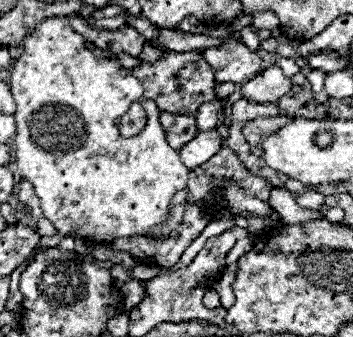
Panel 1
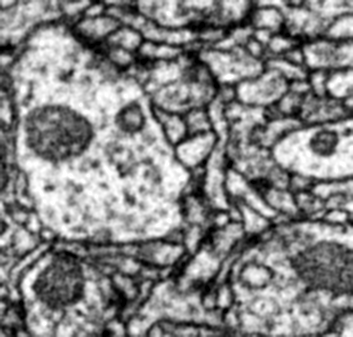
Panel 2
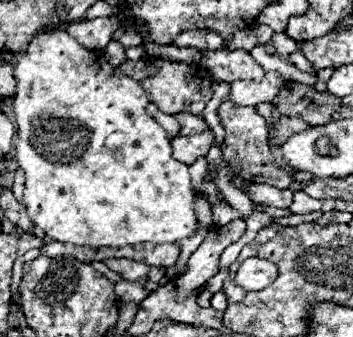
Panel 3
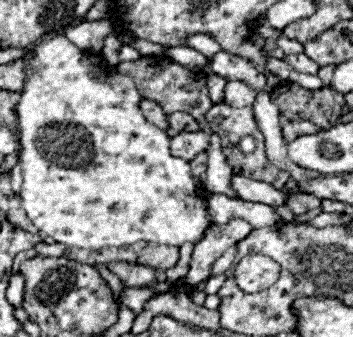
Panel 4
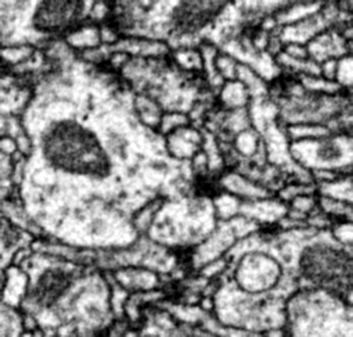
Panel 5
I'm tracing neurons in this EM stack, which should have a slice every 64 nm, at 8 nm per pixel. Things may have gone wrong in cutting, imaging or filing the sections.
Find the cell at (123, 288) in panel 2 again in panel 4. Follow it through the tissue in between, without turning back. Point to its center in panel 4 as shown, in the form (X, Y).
(134, 298)

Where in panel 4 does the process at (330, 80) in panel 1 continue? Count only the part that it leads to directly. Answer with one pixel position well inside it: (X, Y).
(347, 77)

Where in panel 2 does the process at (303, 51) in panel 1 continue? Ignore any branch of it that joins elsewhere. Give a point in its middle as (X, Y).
(348, 27)

